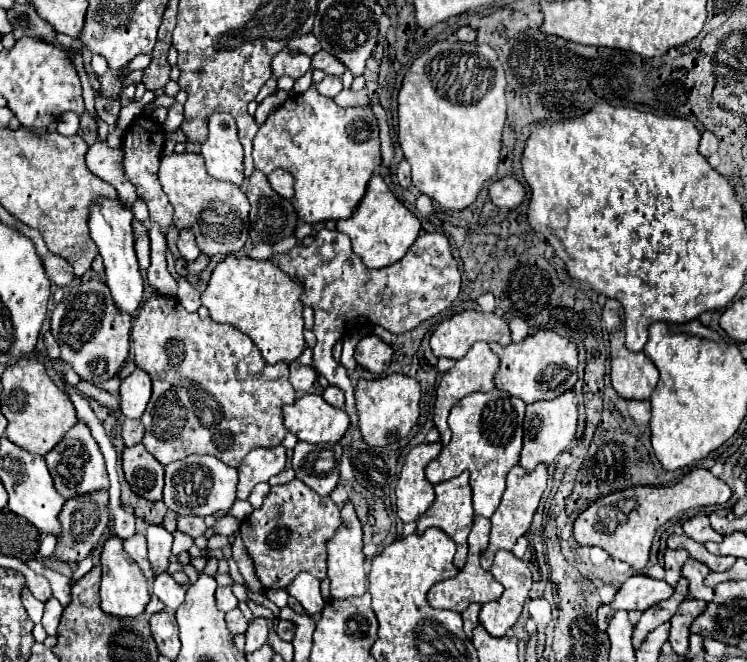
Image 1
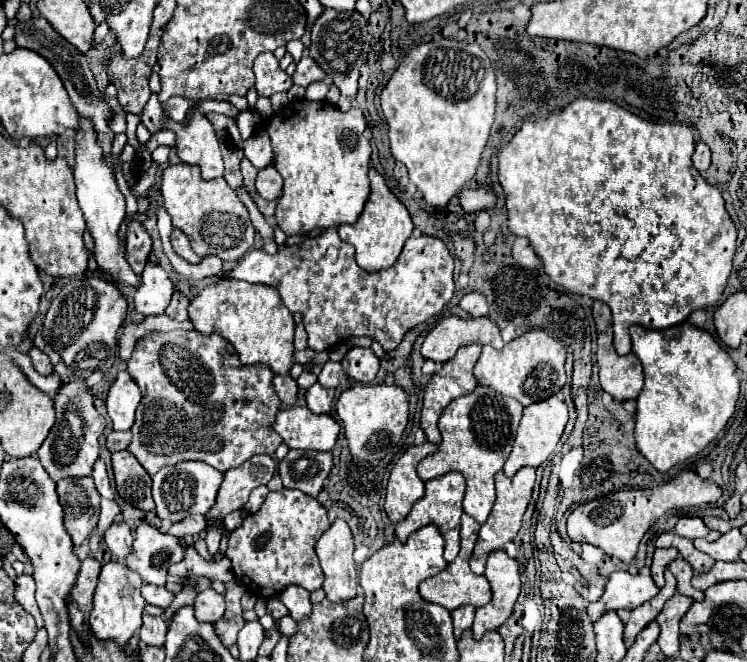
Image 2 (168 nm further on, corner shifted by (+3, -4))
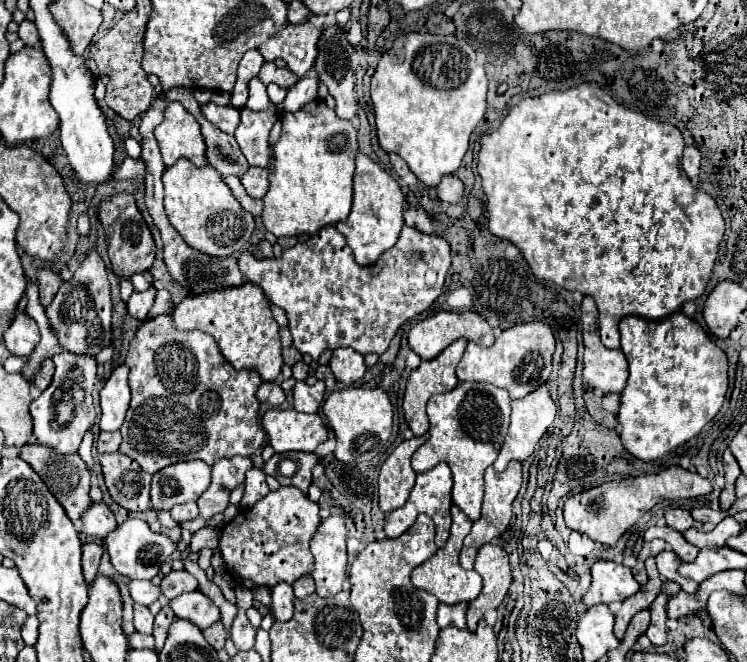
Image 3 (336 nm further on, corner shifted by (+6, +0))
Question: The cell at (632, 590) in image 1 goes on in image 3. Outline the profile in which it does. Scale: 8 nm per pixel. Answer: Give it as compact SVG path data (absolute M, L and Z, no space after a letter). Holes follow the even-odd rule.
M596 561L592 565L592 585L584 593L582 601L586 607L598 603L624 601L640 591L640 583L634 579L630 567L624 567L614 561Z

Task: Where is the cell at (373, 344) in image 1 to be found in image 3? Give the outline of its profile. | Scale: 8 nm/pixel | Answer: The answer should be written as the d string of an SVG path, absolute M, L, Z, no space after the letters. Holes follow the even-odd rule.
M352 347L334 349L332 359L330 359L328 365L330 365L336 381L340 381L344 385L352 385L352 383L360 381L364 377L364 373L366 373L364 355L360 355Z

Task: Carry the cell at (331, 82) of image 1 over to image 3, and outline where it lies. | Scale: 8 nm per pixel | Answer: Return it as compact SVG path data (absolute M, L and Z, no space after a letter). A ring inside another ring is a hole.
M302 77L294 87L288 89L286 99L280 103L284 111L298 111L306 103L318 99L318 79L316 77Z

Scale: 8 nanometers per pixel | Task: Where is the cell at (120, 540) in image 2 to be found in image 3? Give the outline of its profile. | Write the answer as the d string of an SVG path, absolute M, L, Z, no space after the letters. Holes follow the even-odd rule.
M92 503L90 511L82 515L82 523L84 523L84 533L96 539L106 539L106 535L118 527L114 513L104 503Z

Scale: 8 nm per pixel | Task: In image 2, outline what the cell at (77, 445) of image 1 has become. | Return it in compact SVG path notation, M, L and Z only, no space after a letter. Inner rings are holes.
M73 375L61 379L61 387L53 397L55 405L55 425L49 431L45 443L41 443L37 455L45 471L53 481L59 481L67 475L81 477L91 475L91 467L99 457L99 435L105 429L105 419L93 407L93 391L83 377Z

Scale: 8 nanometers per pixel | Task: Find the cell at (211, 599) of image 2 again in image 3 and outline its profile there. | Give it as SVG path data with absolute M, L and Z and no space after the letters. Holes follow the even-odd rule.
M202 591L180 595L178 599L170 601L170 607L174 609L174 613L178 617L190 619L190 621L198 623L202 629L210 627L212 623L216 623L220 619L220 609Z

